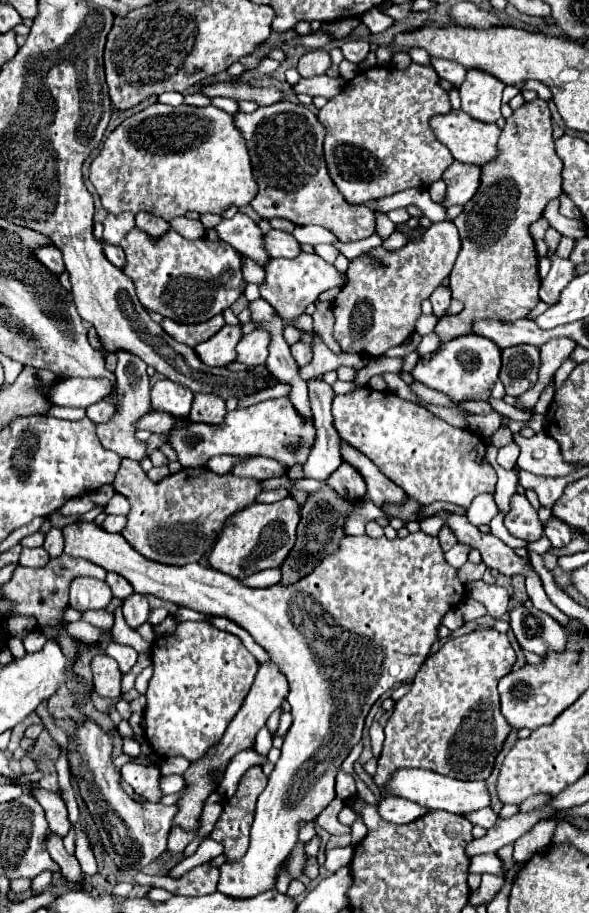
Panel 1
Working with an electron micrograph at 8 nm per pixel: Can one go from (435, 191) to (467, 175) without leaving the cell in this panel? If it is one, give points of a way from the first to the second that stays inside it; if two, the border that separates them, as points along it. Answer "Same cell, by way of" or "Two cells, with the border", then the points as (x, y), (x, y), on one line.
Two cells, with the border (442, 179), (447, 186), (446, 199), (444, 200), (443, 205)

